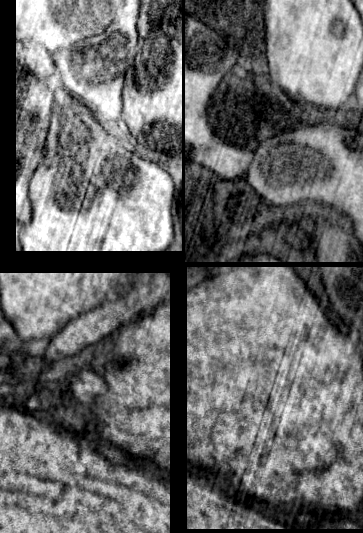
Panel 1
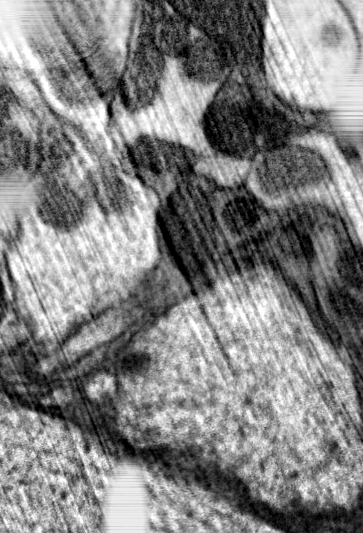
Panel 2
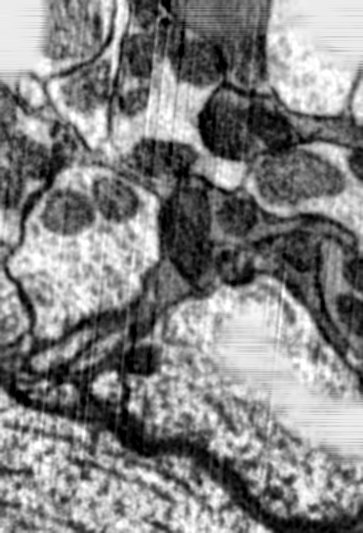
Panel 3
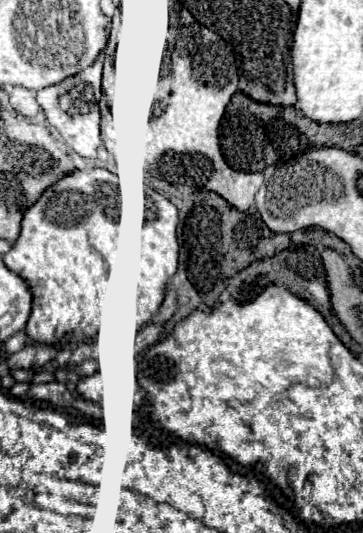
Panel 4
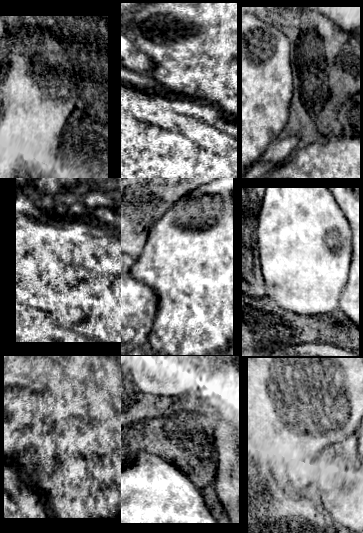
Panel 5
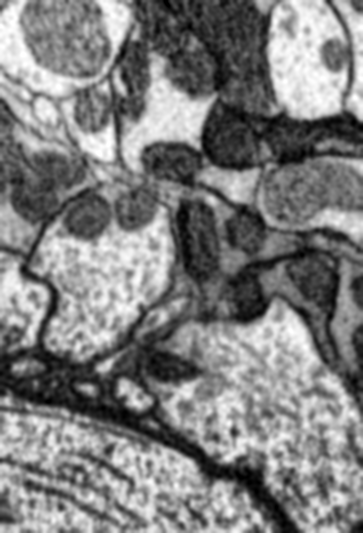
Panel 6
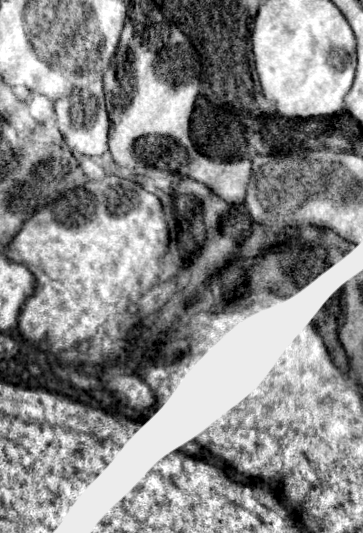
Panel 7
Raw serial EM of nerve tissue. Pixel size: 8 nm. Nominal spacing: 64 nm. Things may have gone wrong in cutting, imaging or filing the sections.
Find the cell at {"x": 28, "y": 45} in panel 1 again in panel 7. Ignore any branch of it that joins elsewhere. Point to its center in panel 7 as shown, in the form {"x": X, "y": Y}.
{"x": 43, "y": 111}

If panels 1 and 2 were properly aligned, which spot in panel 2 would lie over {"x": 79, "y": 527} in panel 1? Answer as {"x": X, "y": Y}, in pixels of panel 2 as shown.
{"x": 85, "y": 518}

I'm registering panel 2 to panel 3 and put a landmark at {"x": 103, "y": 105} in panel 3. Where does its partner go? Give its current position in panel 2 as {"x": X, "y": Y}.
{"x": 105, "y": 104}

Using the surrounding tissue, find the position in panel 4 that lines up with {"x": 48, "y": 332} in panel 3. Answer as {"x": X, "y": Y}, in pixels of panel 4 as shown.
{"x": 40, "y": 327}

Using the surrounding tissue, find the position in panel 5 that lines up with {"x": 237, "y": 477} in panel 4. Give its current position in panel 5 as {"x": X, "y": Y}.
{"x": 227, "y": 125}

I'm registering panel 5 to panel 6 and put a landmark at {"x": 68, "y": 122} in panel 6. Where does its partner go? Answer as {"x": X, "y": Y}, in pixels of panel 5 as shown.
{"x": 324, "y": 490}

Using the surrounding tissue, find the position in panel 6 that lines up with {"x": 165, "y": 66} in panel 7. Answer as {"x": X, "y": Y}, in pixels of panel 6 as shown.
{"x": 180, "y": 72}

